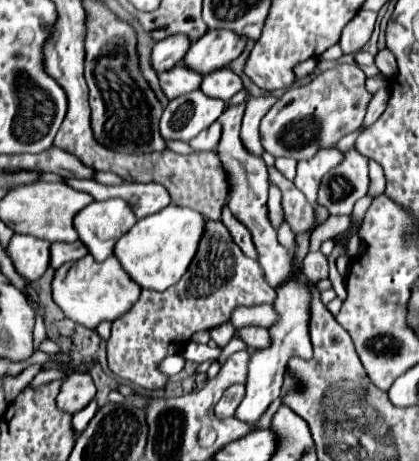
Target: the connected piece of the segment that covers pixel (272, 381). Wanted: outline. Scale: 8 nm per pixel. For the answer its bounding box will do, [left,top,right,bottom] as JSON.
[234,233,312,425]

